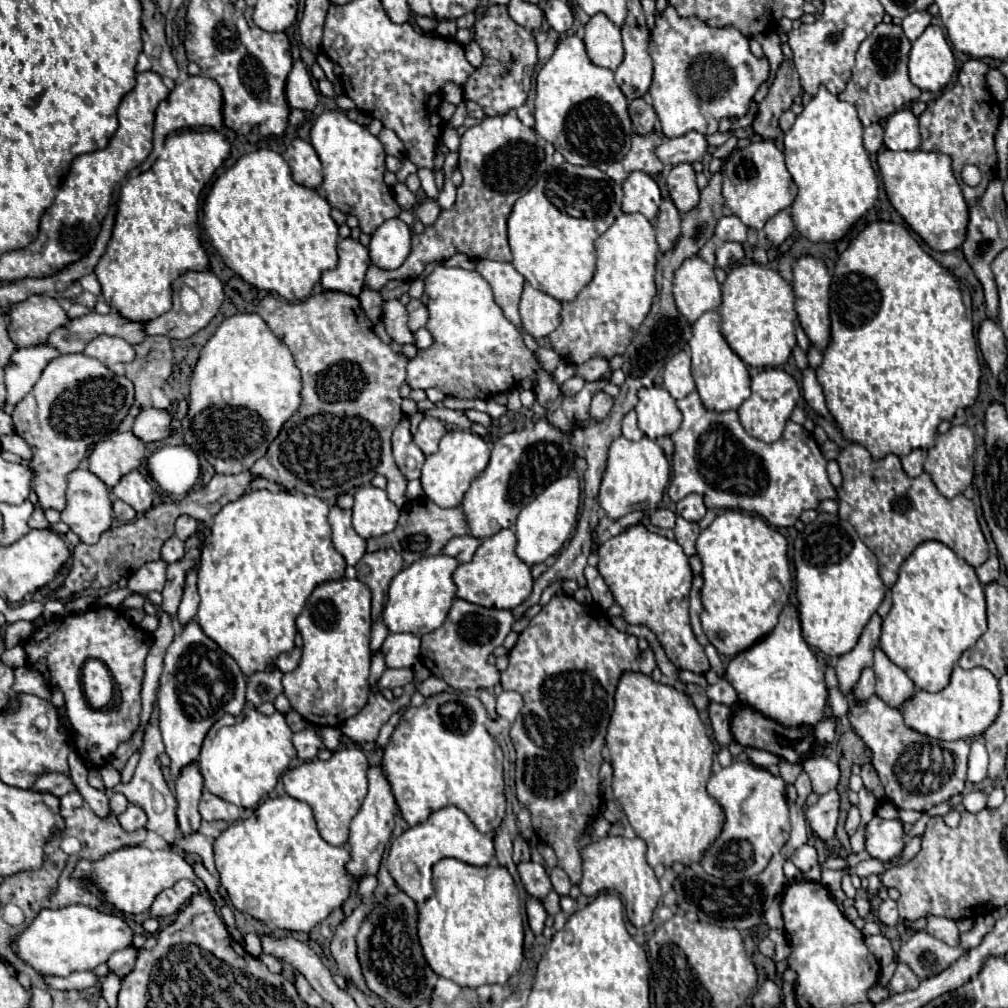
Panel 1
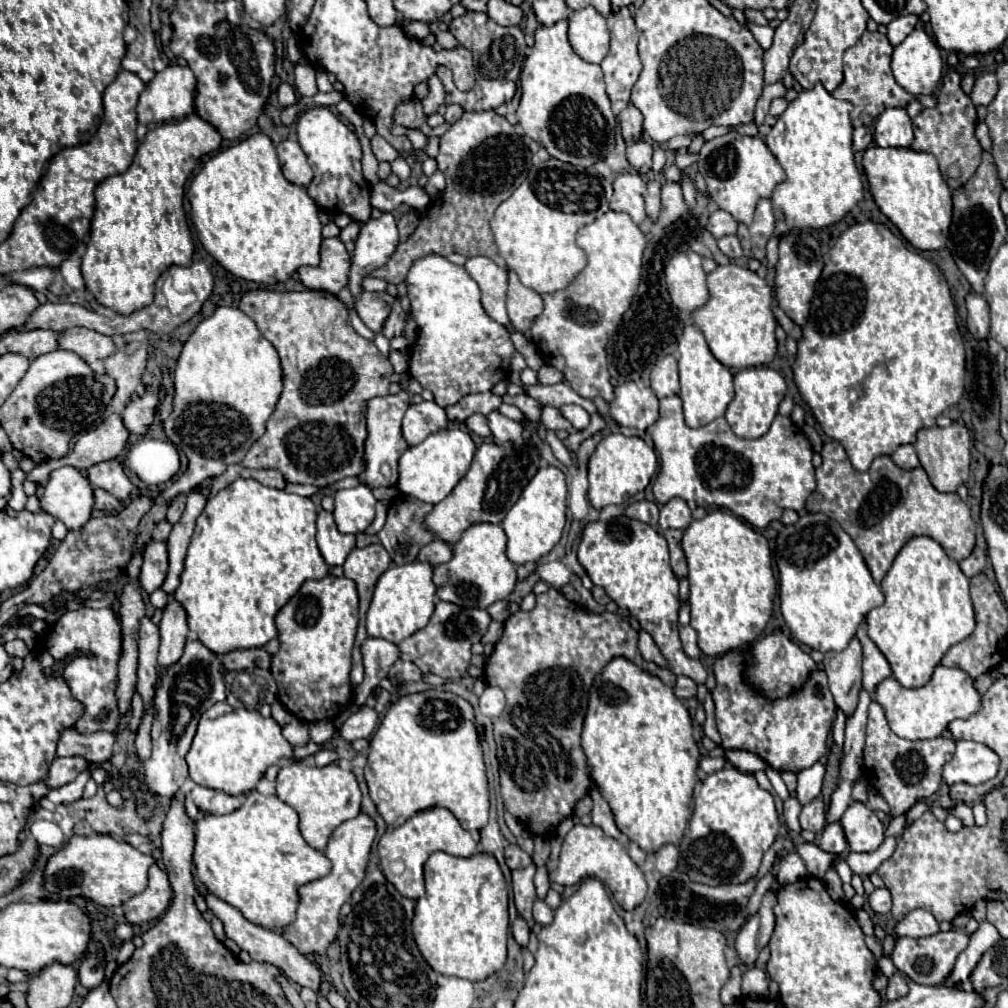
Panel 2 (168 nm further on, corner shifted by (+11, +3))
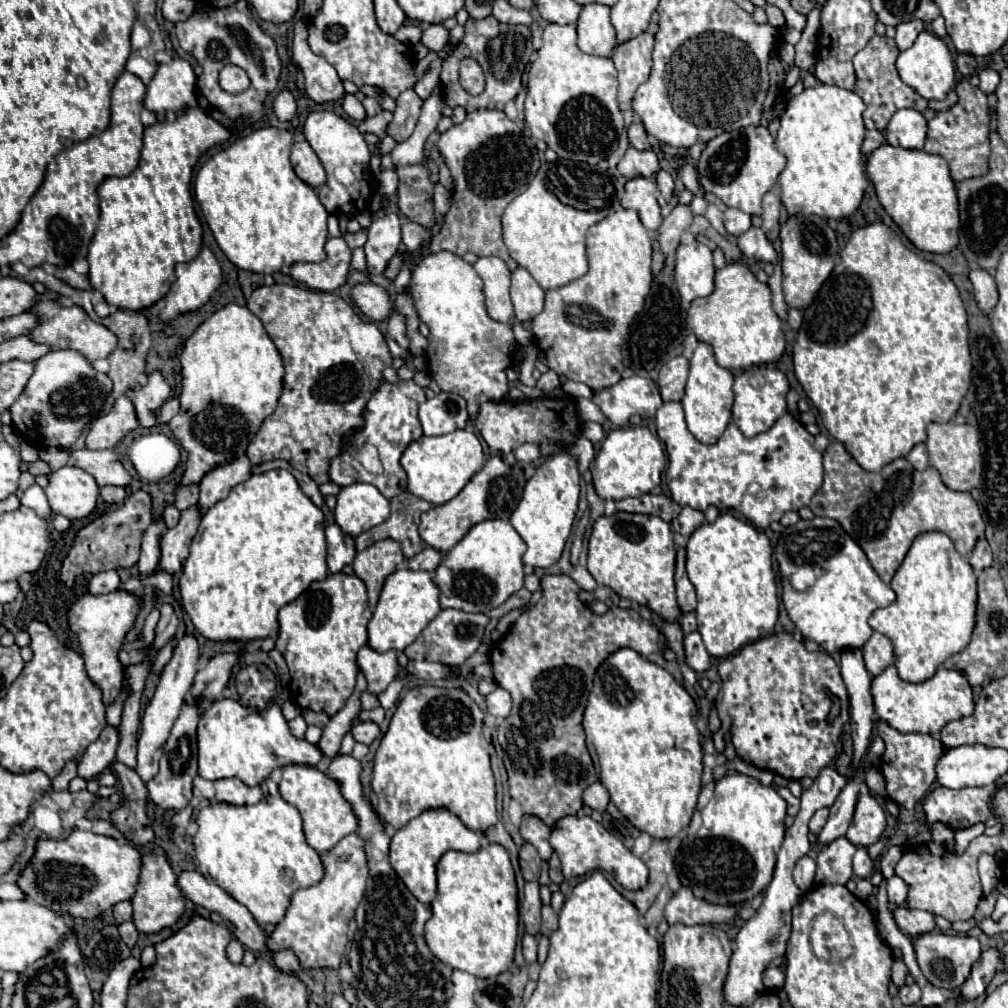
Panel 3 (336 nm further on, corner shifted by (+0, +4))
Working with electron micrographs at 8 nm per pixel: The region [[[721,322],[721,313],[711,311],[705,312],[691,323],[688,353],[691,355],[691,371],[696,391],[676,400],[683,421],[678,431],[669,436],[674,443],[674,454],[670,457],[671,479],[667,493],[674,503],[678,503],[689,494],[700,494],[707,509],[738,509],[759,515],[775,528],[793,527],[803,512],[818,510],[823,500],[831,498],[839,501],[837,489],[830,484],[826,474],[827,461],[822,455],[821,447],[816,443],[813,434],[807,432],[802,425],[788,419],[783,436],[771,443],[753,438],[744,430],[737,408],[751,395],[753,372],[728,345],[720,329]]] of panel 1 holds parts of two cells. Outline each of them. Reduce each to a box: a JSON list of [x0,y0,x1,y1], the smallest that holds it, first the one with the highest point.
[[688,311,753,412],[667,391,839,528]]

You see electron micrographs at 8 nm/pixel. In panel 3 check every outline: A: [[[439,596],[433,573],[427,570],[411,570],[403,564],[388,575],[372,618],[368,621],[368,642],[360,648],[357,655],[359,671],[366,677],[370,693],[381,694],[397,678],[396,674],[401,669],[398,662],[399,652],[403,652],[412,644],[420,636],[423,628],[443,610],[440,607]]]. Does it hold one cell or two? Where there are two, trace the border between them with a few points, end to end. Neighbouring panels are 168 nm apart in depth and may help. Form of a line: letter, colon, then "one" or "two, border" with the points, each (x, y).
A: two, border (367, 644), (379, 651), (390, 648), (395, 648), (399, 651)

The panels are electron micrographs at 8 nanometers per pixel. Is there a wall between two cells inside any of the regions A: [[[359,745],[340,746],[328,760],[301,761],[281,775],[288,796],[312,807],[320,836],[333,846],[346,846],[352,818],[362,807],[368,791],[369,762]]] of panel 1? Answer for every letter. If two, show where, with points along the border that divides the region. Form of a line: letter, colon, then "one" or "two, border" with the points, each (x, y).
A: one

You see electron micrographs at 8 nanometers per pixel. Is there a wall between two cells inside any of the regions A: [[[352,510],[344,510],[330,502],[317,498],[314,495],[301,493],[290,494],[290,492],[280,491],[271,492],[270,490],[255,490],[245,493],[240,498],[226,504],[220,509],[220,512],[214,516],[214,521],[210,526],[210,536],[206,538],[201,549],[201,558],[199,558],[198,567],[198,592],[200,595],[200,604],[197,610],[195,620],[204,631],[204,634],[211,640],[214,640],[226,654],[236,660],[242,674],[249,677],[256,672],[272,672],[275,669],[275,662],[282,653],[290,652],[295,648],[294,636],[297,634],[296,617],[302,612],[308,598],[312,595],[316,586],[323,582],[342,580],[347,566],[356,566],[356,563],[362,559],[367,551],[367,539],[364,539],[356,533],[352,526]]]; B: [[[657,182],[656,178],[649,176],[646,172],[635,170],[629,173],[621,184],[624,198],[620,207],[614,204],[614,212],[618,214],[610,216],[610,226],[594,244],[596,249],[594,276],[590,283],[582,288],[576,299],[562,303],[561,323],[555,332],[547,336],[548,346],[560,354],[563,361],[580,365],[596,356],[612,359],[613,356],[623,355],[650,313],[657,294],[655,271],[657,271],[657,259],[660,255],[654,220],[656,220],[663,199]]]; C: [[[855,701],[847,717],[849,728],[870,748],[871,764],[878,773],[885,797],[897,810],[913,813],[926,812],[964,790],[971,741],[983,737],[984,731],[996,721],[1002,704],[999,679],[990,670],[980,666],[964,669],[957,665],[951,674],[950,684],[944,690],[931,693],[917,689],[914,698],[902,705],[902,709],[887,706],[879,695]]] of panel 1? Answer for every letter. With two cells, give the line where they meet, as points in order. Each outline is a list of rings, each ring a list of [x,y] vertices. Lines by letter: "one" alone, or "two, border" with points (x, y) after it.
A: two, border (331, 505), (327, 513), (331, 541), (347, 565)
B: two, border (621, 206), (620, 208), (623, 211), (641, 213), (653, 222)
C: two, border (901, 709), (903, 721), (908, 726), (925, 735), (942, 740), (962, 738), (970, 741)

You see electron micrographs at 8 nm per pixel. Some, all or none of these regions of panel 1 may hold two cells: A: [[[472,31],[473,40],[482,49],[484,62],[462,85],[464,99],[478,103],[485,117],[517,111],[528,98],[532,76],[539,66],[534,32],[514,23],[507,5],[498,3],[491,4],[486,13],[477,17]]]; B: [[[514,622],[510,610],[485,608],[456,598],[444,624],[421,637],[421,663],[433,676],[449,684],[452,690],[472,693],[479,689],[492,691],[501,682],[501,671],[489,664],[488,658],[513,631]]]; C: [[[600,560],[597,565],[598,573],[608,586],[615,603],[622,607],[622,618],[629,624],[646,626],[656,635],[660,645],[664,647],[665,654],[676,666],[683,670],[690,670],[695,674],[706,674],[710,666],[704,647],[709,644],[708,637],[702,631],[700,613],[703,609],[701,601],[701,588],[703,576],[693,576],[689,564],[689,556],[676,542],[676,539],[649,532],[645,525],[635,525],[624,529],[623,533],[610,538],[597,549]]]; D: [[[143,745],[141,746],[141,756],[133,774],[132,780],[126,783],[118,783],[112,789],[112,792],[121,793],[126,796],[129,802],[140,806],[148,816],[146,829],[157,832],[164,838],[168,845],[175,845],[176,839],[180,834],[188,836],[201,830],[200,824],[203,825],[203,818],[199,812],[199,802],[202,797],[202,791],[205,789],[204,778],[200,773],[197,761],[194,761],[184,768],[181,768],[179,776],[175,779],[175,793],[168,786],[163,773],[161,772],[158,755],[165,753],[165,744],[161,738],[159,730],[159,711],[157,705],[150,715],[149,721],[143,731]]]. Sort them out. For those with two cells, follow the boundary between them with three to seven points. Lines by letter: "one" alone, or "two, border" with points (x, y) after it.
A: one
B: one
C: two, border (693, 576), (688, 593), (688, 617), (693, 634), (703, 647)
D: two, border (175, 793), (174, 796), (177, 802), (175, 815), (181, 833)

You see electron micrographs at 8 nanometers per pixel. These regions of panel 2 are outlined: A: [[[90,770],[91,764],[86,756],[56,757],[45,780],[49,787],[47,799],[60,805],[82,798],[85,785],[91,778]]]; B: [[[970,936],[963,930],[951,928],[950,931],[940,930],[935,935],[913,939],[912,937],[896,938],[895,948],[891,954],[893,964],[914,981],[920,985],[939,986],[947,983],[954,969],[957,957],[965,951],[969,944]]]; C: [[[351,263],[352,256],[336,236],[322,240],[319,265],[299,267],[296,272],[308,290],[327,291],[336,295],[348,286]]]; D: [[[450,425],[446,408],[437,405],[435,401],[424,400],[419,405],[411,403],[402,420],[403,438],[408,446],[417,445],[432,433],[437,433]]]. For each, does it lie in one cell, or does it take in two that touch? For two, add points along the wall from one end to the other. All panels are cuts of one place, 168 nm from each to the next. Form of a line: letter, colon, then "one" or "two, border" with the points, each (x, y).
A: two, border (90, 768), (88, 767), (72, 780), (60, 786), (49, 788)
B: one
C: one
D: one

